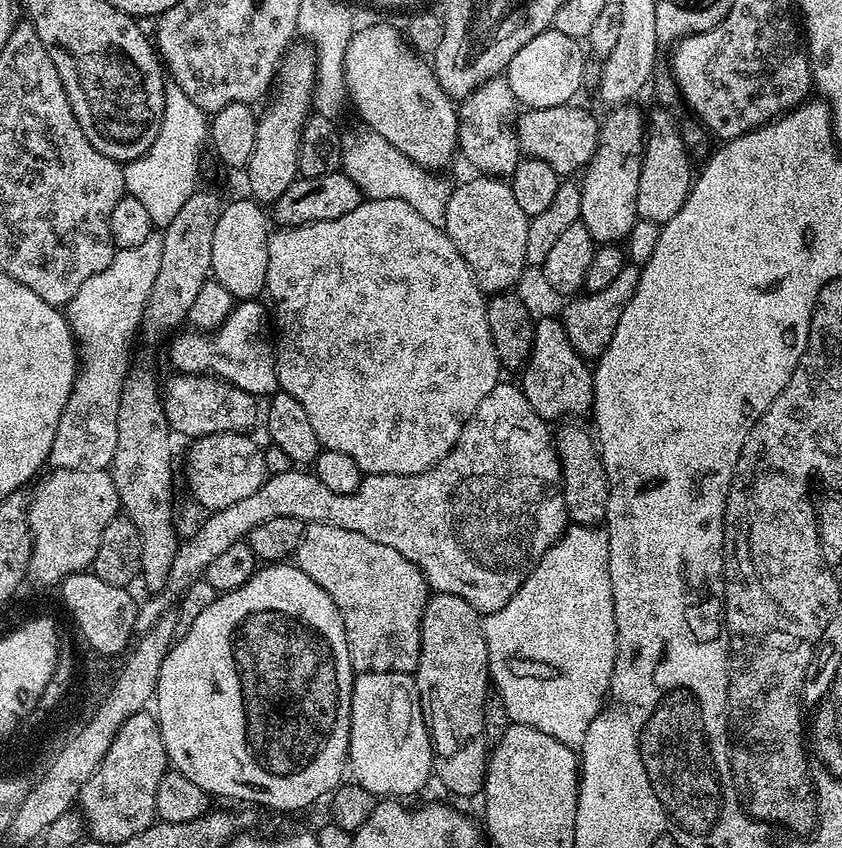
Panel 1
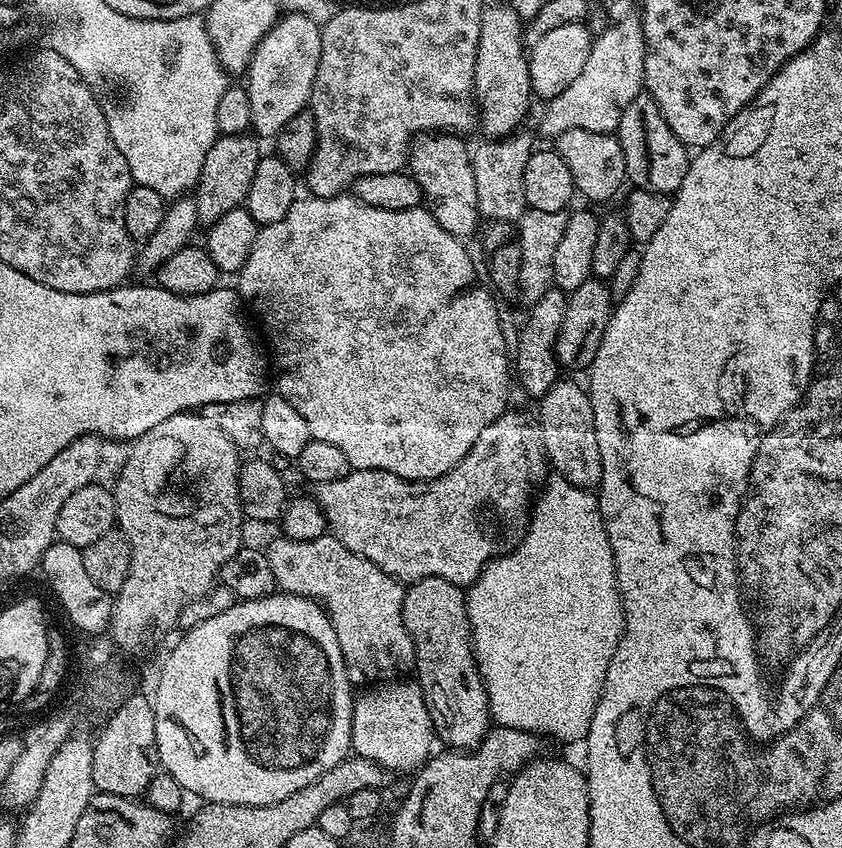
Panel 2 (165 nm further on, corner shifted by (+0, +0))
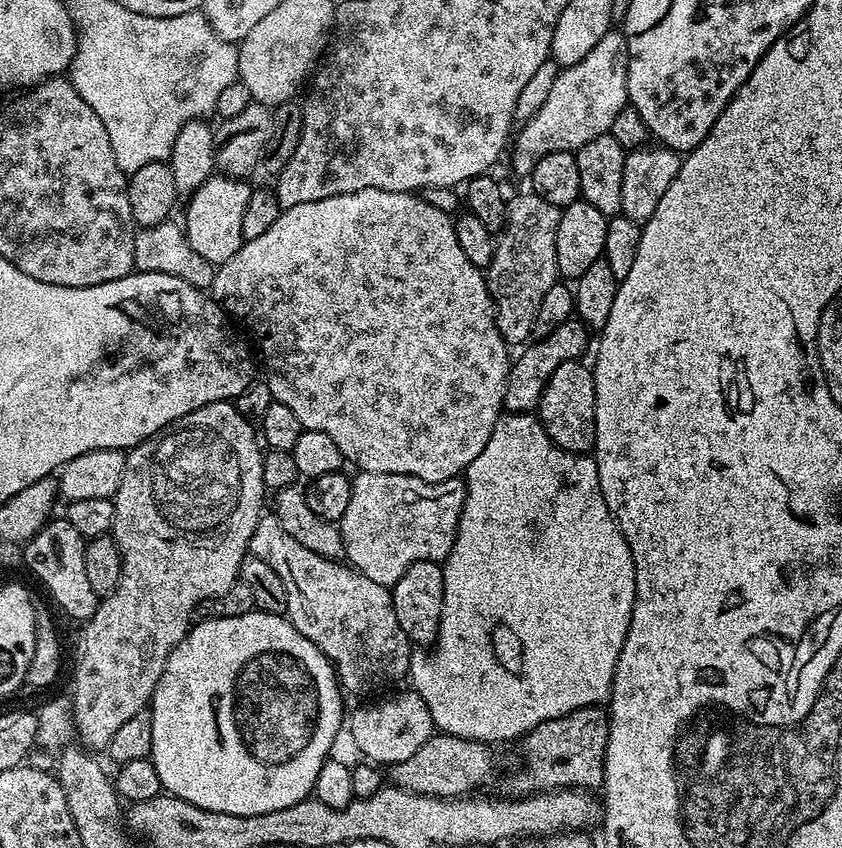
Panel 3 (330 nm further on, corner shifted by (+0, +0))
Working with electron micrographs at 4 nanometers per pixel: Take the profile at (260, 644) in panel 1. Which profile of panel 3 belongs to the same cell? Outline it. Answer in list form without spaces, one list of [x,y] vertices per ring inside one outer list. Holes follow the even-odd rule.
[[[253,610],[238,618],[214,618],[193,623],[182,638],[182,642],[174,646],[150,701],[152,713],[150,759],[154,770],[158,770],[161,789],[167,795],[182,798],[202,810],[239,816],[270,814],[270,810],[286,810],[286,806],[294,806],[298,802],[309,799],[316,787],[318,770],[322,770],[322,766],[330,758],[331,752],[328,751],[331,750],[336,735],[342,732],[342,721],[345,716],[344,704],[340,701],[340,696],[342,697],[342,688],[338,683],[333,661],[327,660],[322,650],[318,650],[318,646],[314,646],[314,642],[310,642],[310,638],[303,636],[291,620],[284,616]]]

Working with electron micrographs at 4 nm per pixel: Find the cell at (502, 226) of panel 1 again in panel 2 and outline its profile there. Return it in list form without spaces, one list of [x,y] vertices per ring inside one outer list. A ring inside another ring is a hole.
[[[518,130],[503,138],[484,140],[471,153],[475,186],[477,187],[480,215],[487,221],[517,223],[526,211],[524,202],[524,175],[526,162],[530,162],[534,145],[532,136],[525,130]]]

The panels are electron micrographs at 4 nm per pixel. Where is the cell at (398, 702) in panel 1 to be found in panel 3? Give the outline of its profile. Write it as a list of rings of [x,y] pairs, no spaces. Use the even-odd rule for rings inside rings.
[[[415,690],[396,692],[385,700],[376,700],[373,704],[364,704],[351,716],[346,724],[346,732],[352,735],[356,748],[365,761],[377,766],[391,766],[398,762],[406,762],[410,754],[418,751],[418,746],[426,742],[434,734],[434,725],[430,718],[430,710],[426,710],[426,702],[422,702]]]

